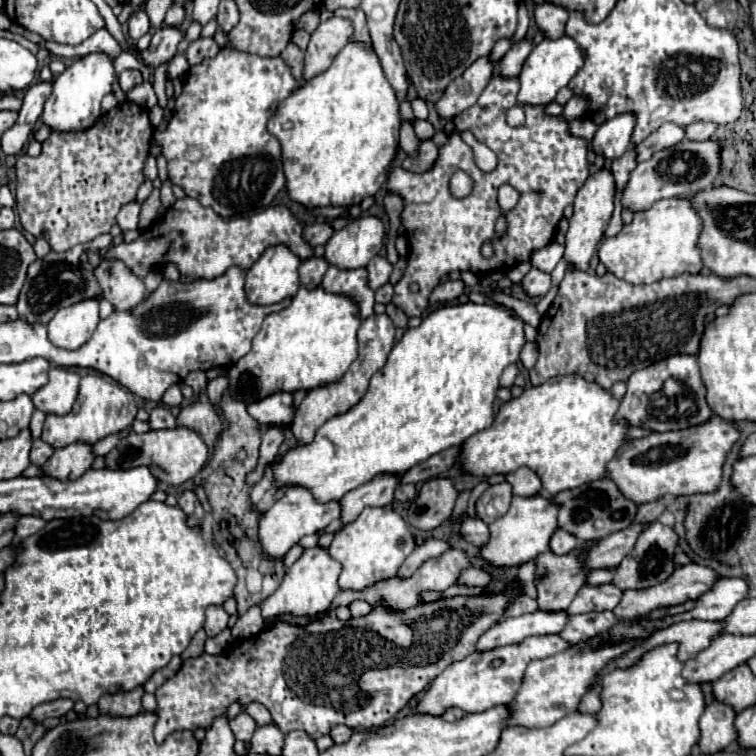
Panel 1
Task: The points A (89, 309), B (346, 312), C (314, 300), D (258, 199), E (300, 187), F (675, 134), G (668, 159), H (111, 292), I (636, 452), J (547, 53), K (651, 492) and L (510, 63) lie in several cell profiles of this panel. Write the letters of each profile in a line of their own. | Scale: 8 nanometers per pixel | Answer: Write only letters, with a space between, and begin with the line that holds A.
A
B C
D
E
F
G
H
I K
J
L

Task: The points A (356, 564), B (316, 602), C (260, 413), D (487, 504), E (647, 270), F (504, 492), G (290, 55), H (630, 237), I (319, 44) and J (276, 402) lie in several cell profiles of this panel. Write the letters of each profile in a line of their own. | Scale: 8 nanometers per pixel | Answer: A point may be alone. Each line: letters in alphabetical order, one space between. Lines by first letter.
A
B
C J
D F
E H
G
I

